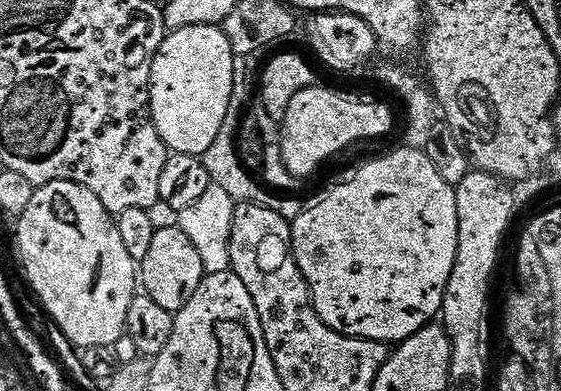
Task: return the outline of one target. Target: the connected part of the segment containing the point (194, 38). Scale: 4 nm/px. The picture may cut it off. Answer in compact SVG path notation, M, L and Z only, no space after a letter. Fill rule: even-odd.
M186 26L169 31L152 67L152 117L169 153L203 158L226 122L234 94L236 55L223 27Z

